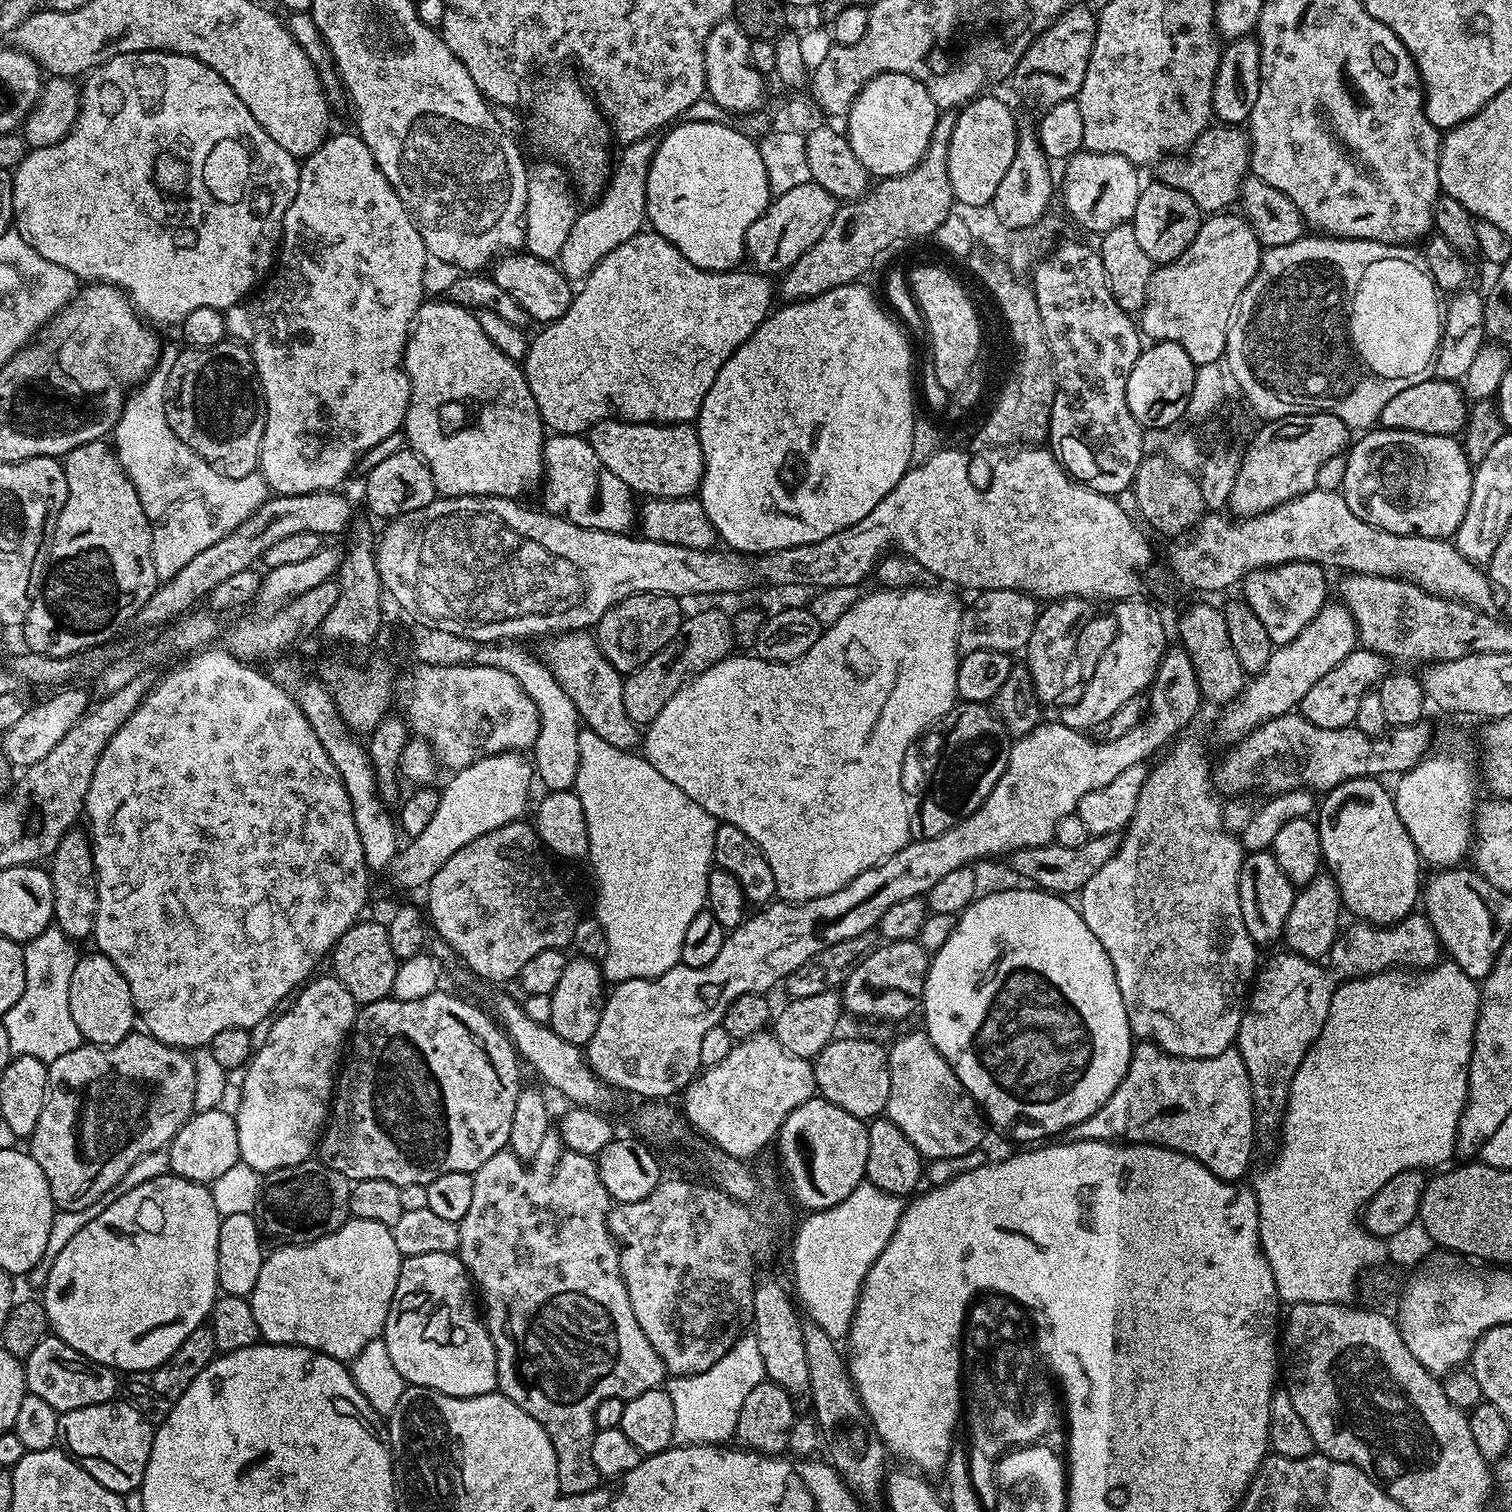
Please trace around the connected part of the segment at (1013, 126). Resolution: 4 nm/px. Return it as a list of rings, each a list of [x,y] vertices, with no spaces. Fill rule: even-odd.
[[[988,95],[977,96],[956,112],[948,151],[950,186],[955,203],[980,207],[991,205],[994,190],[998,190],[1002,178],[1006,178],[1006,170],[1010,170],[1010,162],[1014,162],[1018,131],[1016,116],[1006,101]]]

